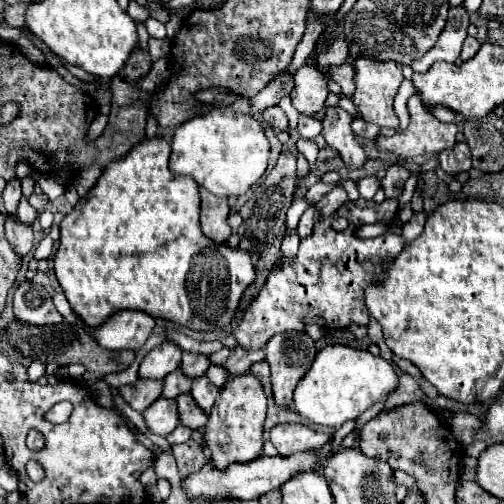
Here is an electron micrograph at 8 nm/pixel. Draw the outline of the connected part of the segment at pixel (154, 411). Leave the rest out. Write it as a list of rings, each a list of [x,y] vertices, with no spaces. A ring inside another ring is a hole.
[[[160,397],[156,399],[148,411],[144,413],[144,419],[146,419],[146,425],[148,429],[154,433],[154,435],[160,435],[160,437],[166,437],[170,435],[176,425],[180,423],[178,419],[178,405],[174,399],[166,399],[166,397]]]

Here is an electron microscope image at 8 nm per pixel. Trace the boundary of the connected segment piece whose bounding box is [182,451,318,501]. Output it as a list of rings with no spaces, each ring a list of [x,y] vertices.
[[[308,451],[308,453],[290,455],[290,457],[282,457],[282,455],[266,457],[266,455],[262,455],[262,457],[258,457],[254,461],[248,461],[248,463],[232,463],[224,471],[206,465],[204,469],[184,477],[182,479],[182,489],[188,497],[210,497],[210,499],[234,497],[234,499],[240,499],[240,501],[252,501],[252,499],[258,499],[260,495],[264,495],[272,489],[278,489],[292,473],[312,471],[316,461],[318,461],[316,451]]]

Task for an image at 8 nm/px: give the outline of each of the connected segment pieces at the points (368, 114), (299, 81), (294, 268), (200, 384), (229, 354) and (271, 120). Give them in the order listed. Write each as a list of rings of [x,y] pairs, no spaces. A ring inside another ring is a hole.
[[[358,57],[356,63],[354,63],[354,69],[356,69],[356,77],[354,77],[354,83],[356,83],[356,91],[352,95],[352,101],[358,109],[358,115],[366,121],[366,123],[374,123],[378,127],[392,127],[392,129],[398,129],[398,117],[394,113],[394,95],[402,83],[402,69],[398,63],[394,61],[388,61],[388,63],[374,63],[372,59],[364,59],[364,57]]]
[[[304,65],[296,71],[296,85],[290,93],[294,109],[300,115],[314,115],[322,111],[328,89],[326,89],[326,75],[320,73],[314,65]]]
[[[358,199],[358,201],[346,201],[334,215],[322,217],[320,221],[316,221],[314,233],[300,241],[300,249],[298,249],[296,257],[290,259],[288,265],[282,265],[278,271],[272,271],[268,275],[268,279],[262,285],[262,289],[258,291],[256,299],[242,313],[242,319],[238,321],[238,327],[234,331],[234,337],[238,339],[238,343],[244,349],[262,349],[272,335],[284,333],[284,331],[302,331],[302,329],[306,329],[308,323],[316,323],[320,327],[334,327],[334,329],[336,327],[348,327],[352,323],[368,325],[370,313],[364,305],[364,289],[372,283],[374,275],[380,275],[380,261],[386,261],[386,259],[400,255],[400,251],[404,247],[404,239],[402,239],[402,235],[392,233],[392,231],[386,231],[376,239],[356,239],[354,233],[348,233],[348,231],[336,233],[332,229],[332,221],[334,221],[334,217],[346,215],[346,219],[350,223],[350,231],[352,231],[358,225],[364,225],[364,223],[392,223],[396,213],[398,213],[398,199],[384,199],[382,203]],[[352,205],[356,207],[354,217],[350,215]]]
[[[206,375],[198,377],[194,383],[192,383],[192,397],[196,399],[196,403],[206,411],[210,413],[212,405],[214,405],[214,399],[218,397],[218,387],[210,383],[210,379]]]
[[[224,347],[222,351],[210,355],[212,363],[224,365],[232,375],[242,375],[250,371],[250,367],[262,359],[264,359],[264,351],[242,351],[242,347],[238,347],[236,351]]]
[[[278,105],[268,107],[268,109],[262,113],[262,119],[264,119],[268,125],[272,125],[274,129],[278,129],[278,131],[288,131],[288,119],[286,119],[284,111],[282,111]]]

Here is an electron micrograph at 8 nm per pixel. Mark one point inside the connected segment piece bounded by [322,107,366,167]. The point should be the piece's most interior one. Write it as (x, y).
(337, 132)

